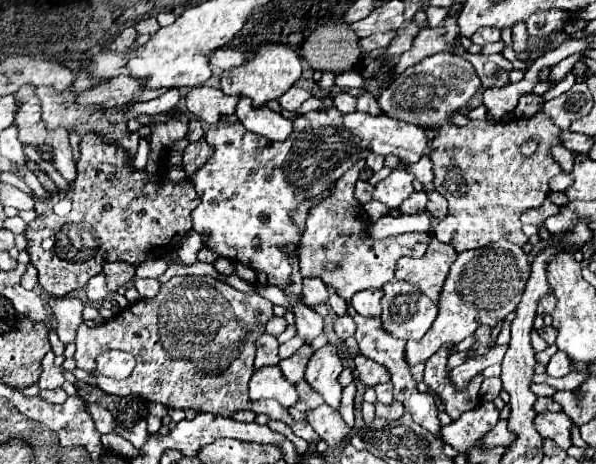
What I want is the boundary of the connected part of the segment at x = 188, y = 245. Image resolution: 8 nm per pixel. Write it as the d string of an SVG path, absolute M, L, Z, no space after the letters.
M190 231L182 239L184 240L179 243L177 250L180 263L184 266L192 265L197 261L197 253L204 246L201 235Z

